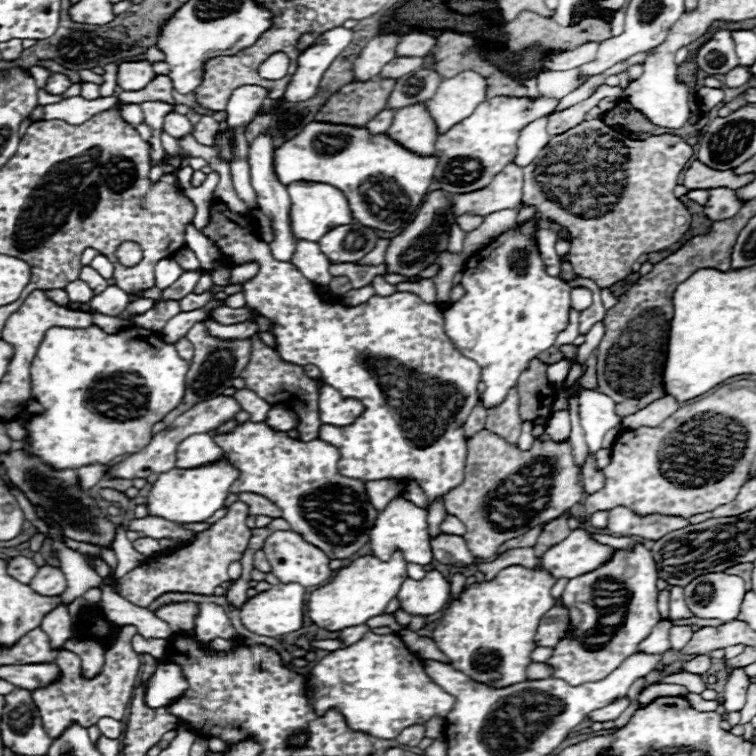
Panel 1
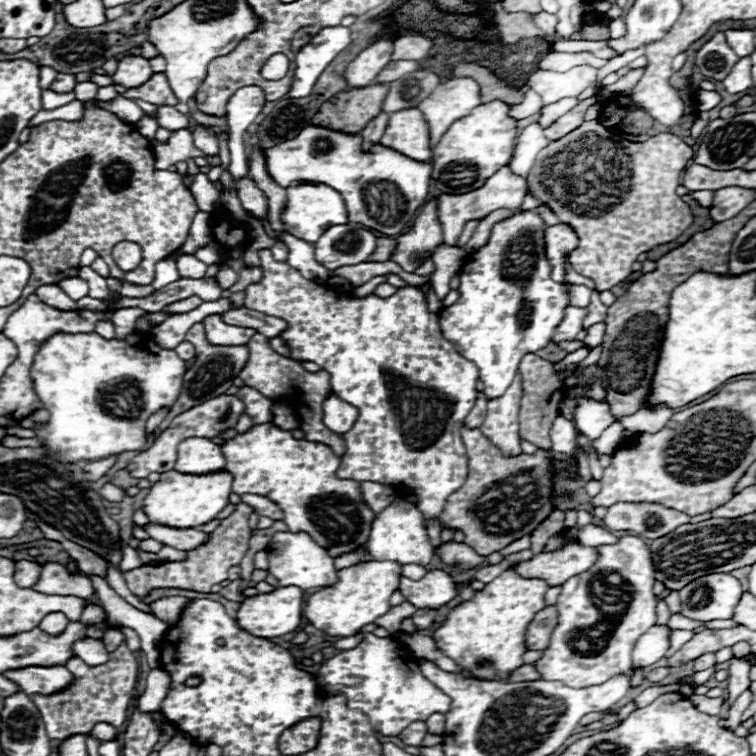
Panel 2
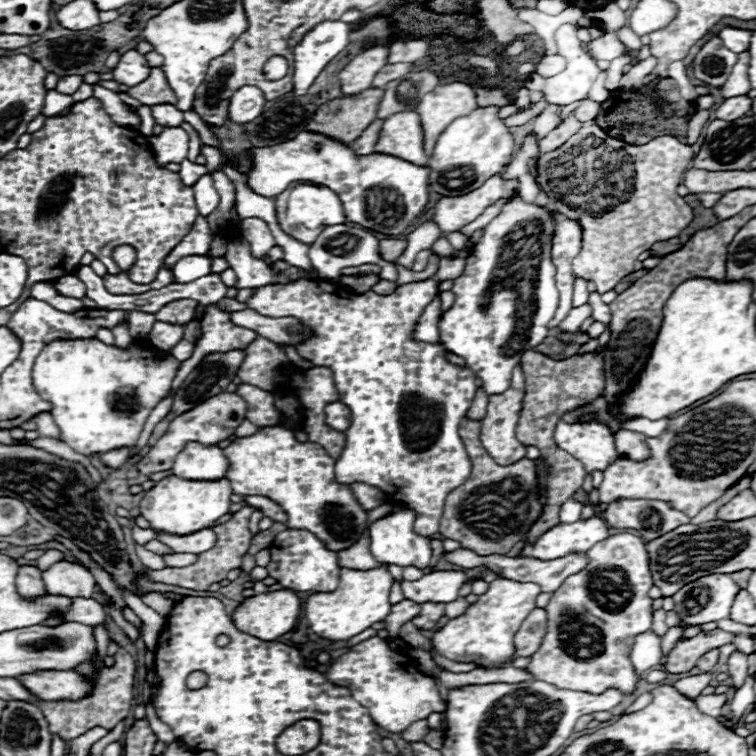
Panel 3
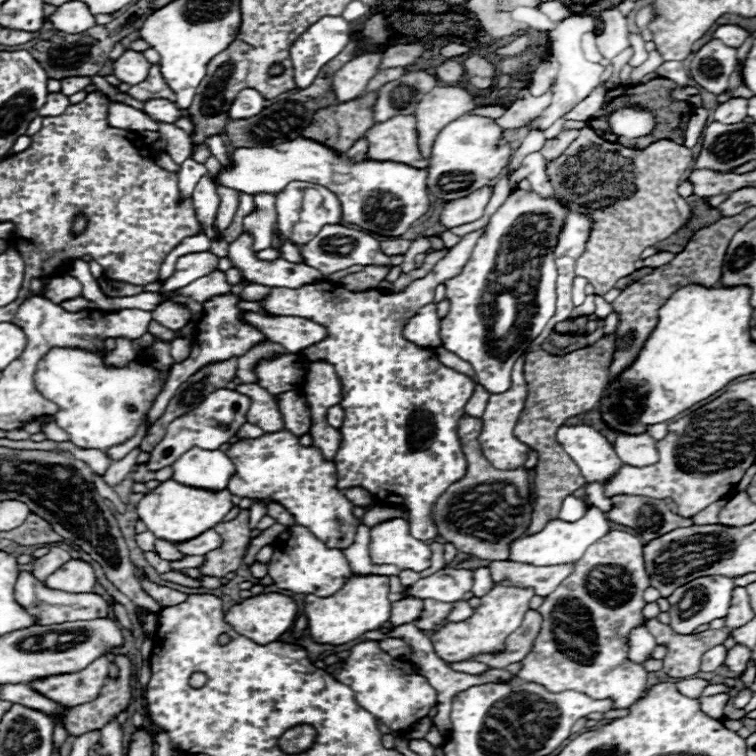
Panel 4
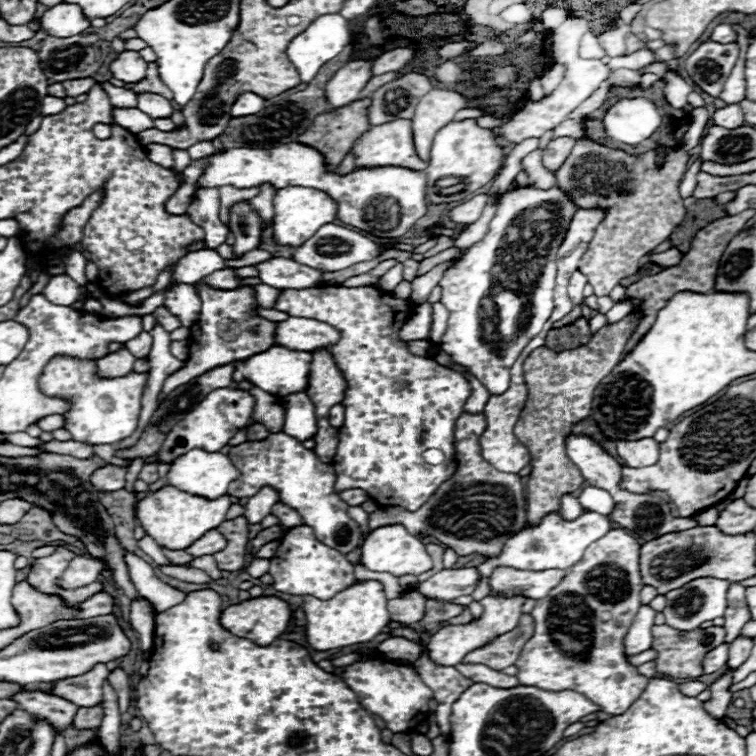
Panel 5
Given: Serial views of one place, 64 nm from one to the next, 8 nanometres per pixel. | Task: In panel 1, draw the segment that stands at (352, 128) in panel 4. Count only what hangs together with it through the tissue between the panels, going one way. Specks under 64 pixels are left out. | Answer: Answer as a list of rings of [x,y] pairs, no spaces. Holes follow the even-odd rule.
[[[376,78],[372,82],[350,82],[328,98],[316,114],[316,122],[346,124],[362,128],[386,108],[394,80]]]

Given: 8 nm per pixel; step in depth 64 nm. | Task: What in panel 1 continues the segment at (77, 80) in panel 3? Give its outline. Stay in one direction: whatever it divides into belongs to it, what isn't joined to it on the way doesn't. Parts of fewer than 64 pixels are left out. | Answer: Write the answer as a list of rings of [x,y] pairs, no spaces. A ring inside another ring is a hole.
[[[52,74],[44,90],[50,92],[50,94],[62,94],[62,92],[66,92],[70,86],[72,86],[72,82],[68,80],[66,74]]]

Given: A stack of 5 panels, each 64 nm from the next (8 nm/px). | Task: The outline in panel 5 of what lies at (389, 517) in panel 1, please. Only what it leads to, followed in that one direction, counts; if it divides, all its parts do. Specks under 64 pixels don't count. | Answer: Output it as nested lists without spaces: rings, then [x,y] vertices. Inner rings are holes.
[[[382,526],[380,530],[372,530],[362,546],[362,566],[372,572],[388,572],[392,576],[420,576],[432,568],[432,558],[426,552],[426,546],[416,536],[410,536],[404,526]]]

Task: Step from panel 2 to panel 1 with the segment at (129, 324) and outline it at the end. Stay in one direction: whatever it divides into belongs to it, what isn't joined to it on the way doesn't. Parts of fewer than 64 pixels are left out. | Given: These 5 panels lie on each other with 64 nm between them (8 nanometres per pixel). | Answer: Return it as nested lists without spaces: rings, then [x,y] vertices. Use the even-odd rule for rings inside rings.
[[[136,298],[136,300],[132,300],[130,304],[128,304],[128,308],[126,308],[126,314],[128,316],[138,316],[138,314],[144,314],[144,312],[148,312],[150,308],[152,308],[152,300],[150,298]]]

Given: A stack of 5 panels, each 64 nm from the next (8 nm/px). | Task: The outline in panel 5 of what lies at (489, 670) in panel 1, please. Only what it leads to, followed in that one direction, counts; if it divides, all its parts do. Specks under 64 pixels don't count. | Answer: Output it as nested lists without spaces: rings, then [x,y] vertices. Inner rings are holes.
[[[486,596],[480,604],[484,606],[484,614],[478,622],[470,622],[464,626],[444,626],[440,628],[436,634],[432,634],[430,638],[430,646],[428,646],[428,656],[434,664],[442,664],[442,666],[456,666],[462,662],[462,658],[474,650],[480,648],[484,644],[488,644],[492,638],[512,630],[520,616],[522,616],[522,604],[524,604],[524,596],[516,596],[516,598],[500,598],[500,596]]]

